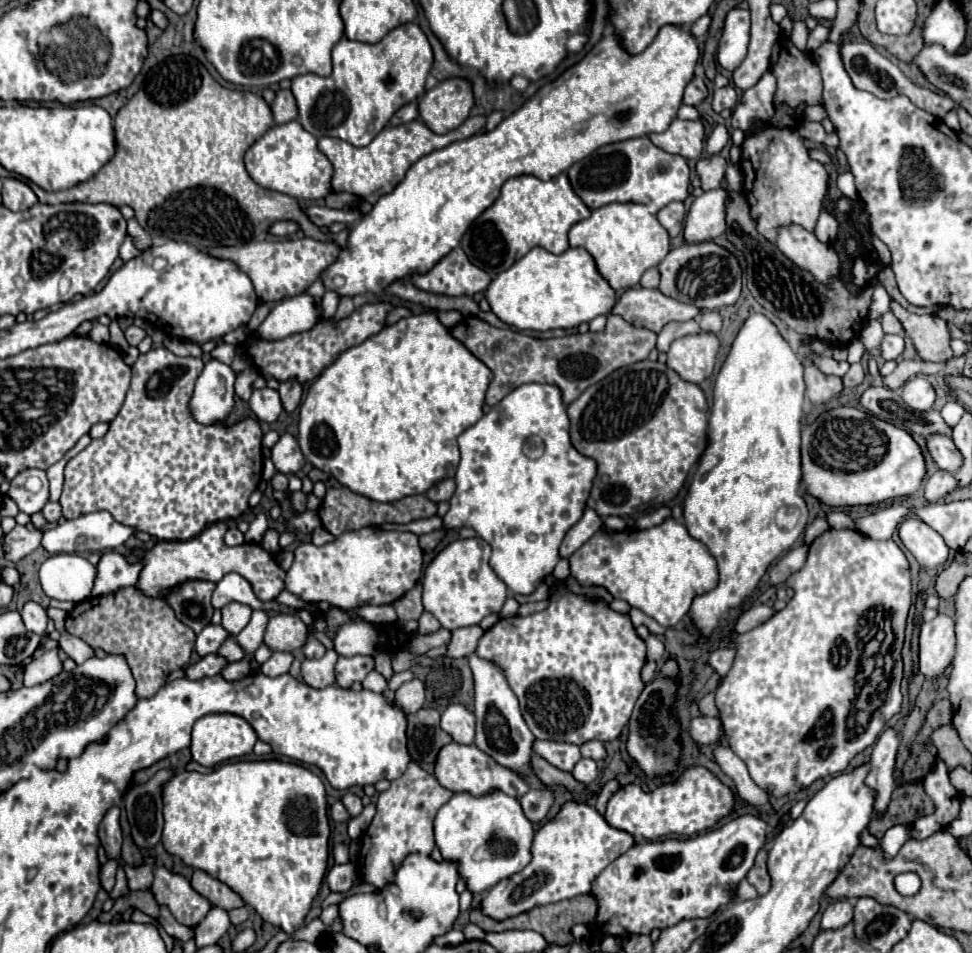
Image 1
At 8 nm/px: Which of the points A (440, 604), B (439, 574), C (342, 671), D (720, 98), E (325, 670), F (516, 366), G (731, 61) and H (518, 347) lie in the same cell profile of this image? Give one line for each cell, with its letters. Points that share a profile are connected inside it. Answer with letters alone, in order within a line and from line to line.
A B
C
D
E
F H
G

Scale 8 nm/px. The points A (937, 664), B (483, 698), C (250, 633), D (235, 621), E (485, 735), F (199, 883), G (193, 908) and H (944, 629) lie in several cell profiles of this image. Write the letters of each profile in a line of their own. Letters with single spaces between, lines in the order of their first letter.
A H
B E
C
D
F
G

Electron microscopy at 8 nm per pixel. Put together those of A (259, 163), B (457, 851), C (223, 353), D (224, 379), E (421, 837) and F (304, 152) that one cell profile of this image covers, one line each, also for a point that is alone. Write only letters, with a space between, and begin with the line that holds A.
A F
B
C
D
E

